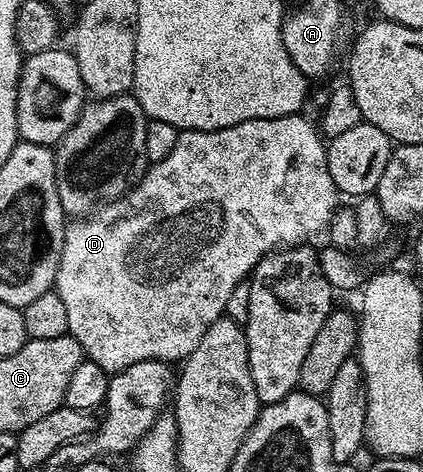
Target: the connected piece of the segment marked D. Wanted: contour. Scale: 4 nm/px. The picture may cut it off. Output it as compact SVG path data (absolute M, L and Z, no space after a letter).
M298 112L279 116L278 118L260 118L247 120L243 124L235 124L231 128L218 130L183 130L177 135L177 143L167 160L152 163L146 169L140 182L125 195L102 205L88 216L78 217L65 227L65 243L59 260L59 272L55 289L67 307L68 334L79 340L84 357L90 362L99 364L108 374L118 374L131 364L139 364L143 360L159 360L170 364L180 363L203 340L203 332L215 324L215 320L223 317L227 308L227 300L231 292L235 292L235 284L246 281L254 268L267 255L278 248L288 248L308 243L317 233L328 231L331 216L339 209L339 195L335 188L335 180L331 180L331 172L327 172L326 143L313 126Z

